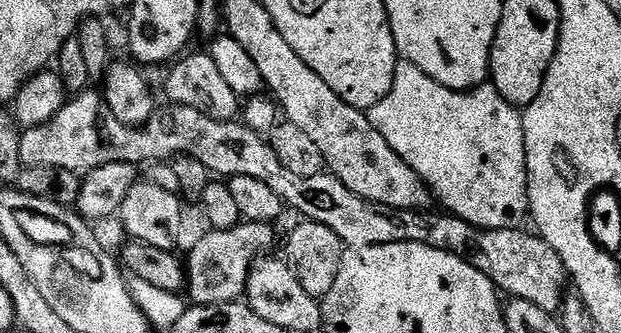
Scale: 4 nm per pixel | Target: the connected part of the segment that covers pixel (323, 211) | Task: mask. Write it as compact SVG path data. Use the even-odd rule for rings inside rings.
M88 89L68 98L61 113L57 113L57 117L53 117L45 125L28 127L20 134L19 162L29 167L56 167L57 169L69 169L76 173L86 173L114 163L150 165L156 161L170 161L178 156L188 155L201 161L201 165L205 165L212 176L253 177L254 180L261 181L282 199L288 208L291 206L293 210L300 211L304 220L320 223L333 229L333 233L337 233L337 237L348 248L376 247L390 243L429 245L433 249L453 253L469 265L473 265L473 269L484 271L504 296L529 301L531 304L537 305L537 309L545 309L552 313L558 312L562 308L565 300L563 290L569 287L567 267L561 261L558 253L539 234L531 232L530 235L527 229L517 227L502 227L487 231L484 227L475 227L469 221L458 219L456 215L440 213L435 209L410 211L409 209L386 207L380 203L357 197L357 193L353 193L341 180L336 179L330 173L313 177L297 177L297 173L292 173L290 169L285 169L285 165L281 165L270 142L260 132L252 131L242 122L214 119L197 109L188 107L166 106L160 106L143 126L130 127L117 121L117 117L113 117L113 113L103 102L103 96L98 90Z

